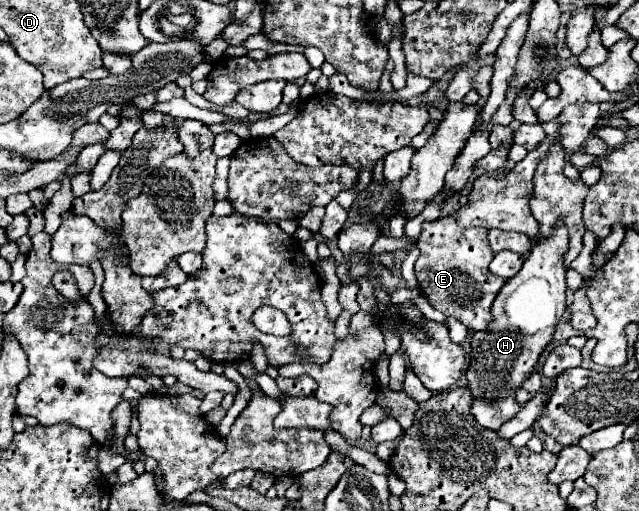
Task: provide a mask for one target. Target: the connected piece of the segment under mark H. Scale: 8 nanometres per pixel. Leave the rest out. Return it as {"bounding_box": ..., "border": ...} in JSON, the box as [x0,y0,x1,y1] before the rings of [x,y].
{"bounding_box":[466,224,568,430],"border":[[[558,224],[556,230],[530,250],[520,272],[506,280],[502,292],[492,304],[494,320],[486,330],[472,336],[472,358],[466,370],[472,392],[472,416],[488,430],[500,430],[504,422],[520,412],[516,390],[532,374],[542,350],[552,340],[566,308],[566,266],[562,254],[568,250],[568,230]]]}

